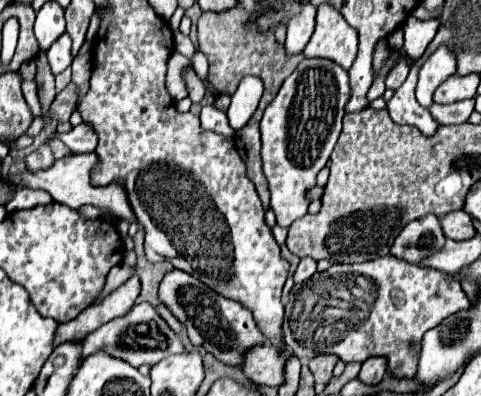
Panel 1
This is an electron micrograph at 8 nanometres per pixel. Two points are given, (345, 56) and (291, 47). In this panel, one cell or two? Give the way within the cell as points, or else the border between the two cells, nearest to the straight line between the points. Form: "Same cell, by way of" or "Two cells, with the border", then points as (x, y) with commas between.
Two cells, with the border (303, 53), (306, 49), (306, 46), (308, 45), (308, 42), (310, 41), (310, 38), (312, 37), (313, 31), (315, 30), (317, 7)

